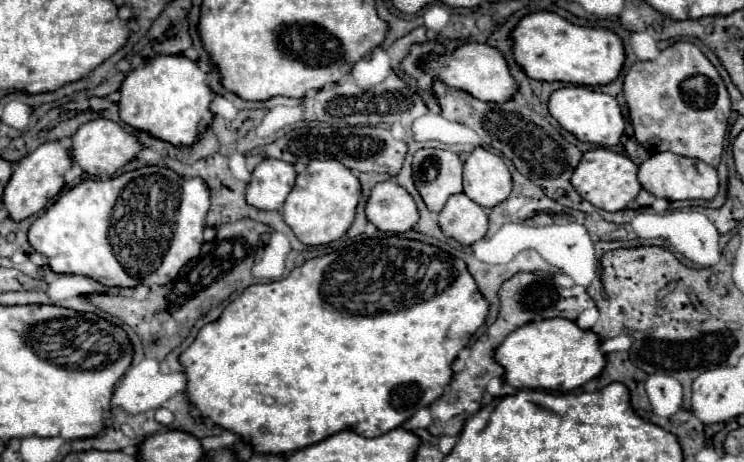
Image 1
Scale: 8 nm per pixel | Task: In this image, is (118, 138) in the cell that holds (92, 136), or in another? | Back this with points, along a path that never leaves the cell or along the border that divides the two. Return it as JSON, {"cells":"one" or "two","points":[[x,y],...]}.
{"cells":"one","points":[[105,144]]}

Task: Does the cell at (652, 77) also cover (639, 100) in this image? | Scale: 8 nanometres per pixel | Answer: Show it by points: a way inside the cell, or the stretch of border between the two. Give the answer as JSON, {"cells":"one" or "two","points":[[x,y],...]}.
{"cells":"one","points":[[652,90]]}

